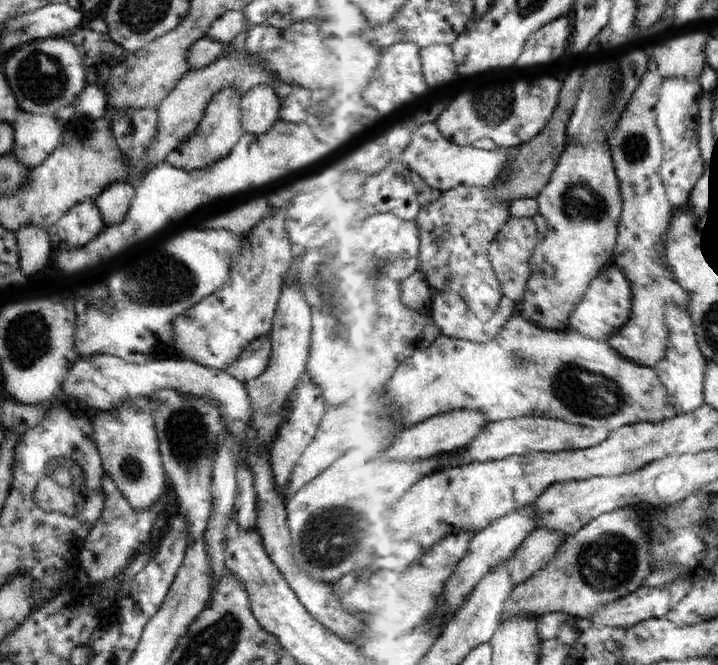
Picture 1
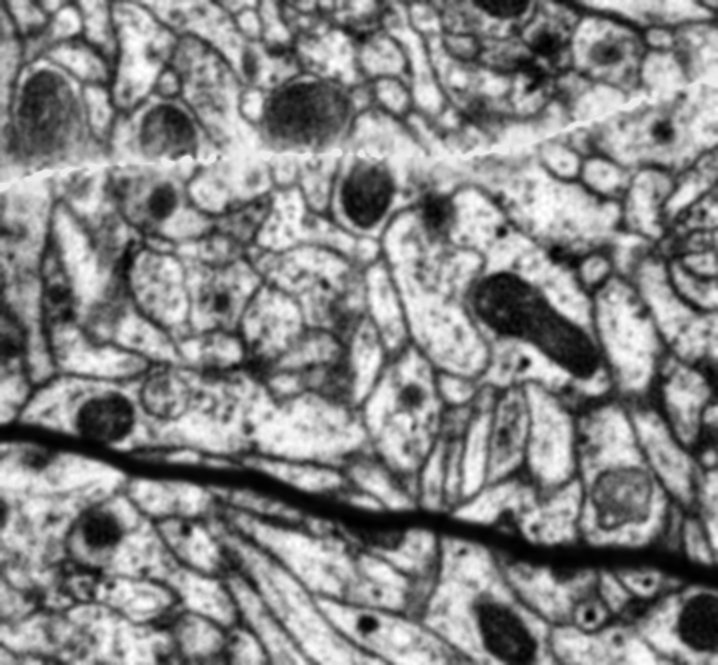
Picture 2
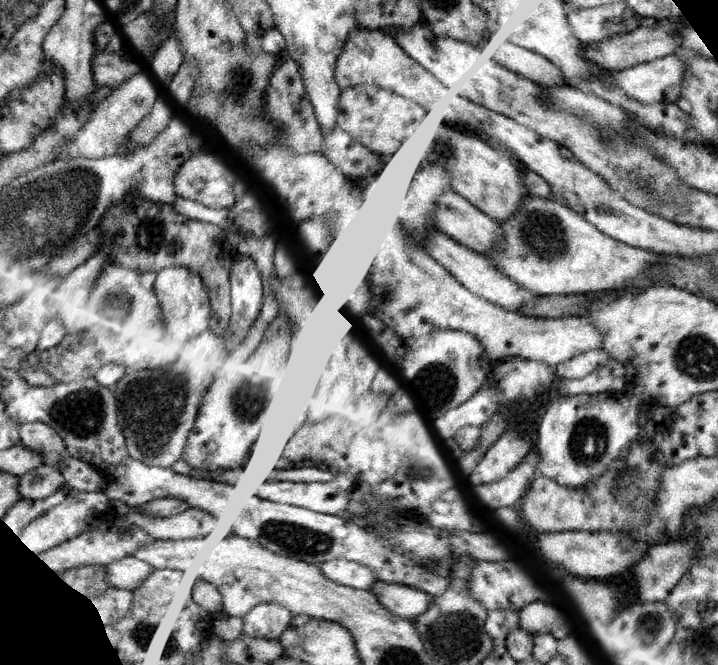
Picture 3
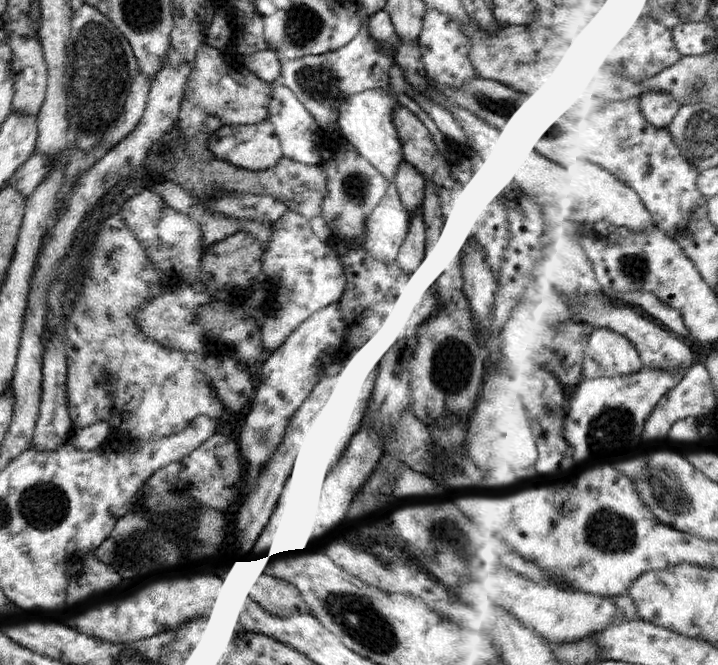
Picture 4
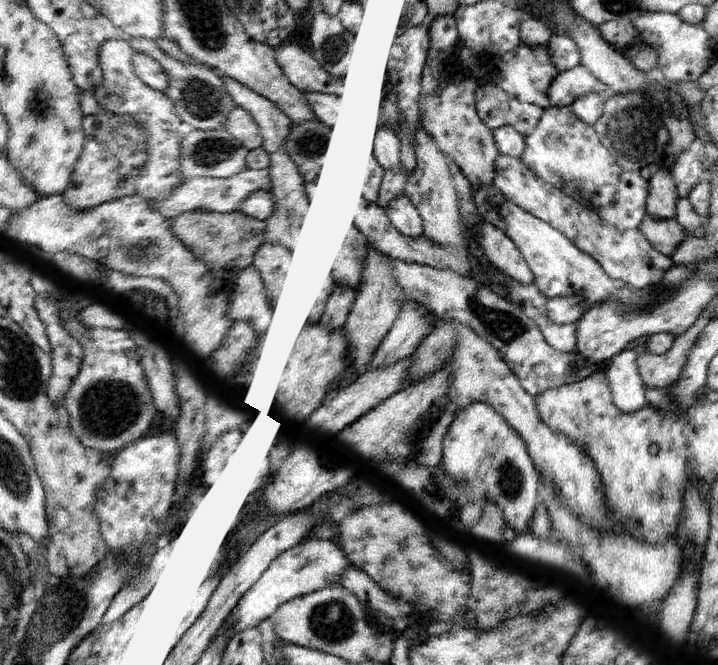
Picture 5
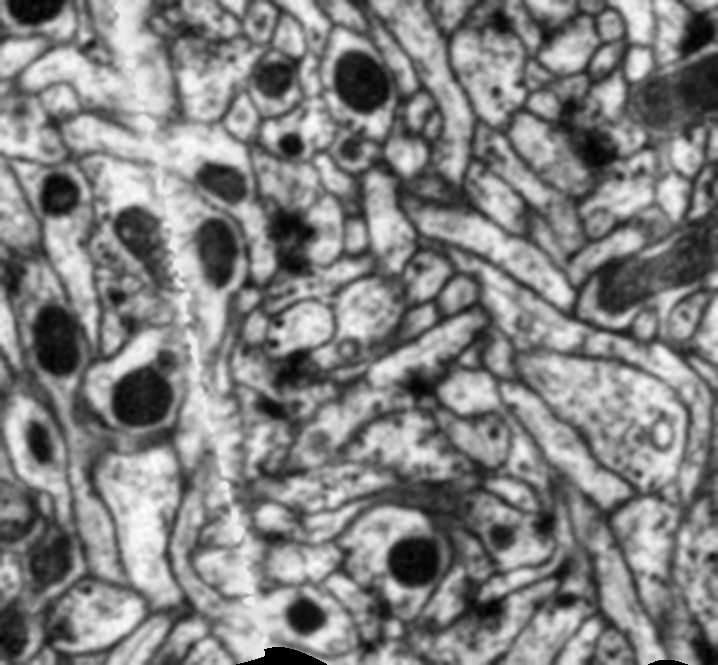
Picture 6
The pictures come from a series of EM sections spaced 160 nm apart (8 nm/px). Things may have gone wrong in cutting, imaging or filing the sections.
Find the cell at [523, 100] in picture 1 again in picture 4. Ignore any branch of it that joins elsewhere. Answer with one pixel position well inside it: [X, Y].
[239, 97]

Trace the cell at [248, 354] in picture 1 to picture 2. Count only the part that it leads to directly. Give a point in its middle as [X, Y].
[453, 392]

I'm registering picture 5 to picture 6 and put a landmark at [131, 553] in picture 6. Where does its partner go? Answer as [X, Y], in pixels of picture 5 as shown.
[126, 585]

